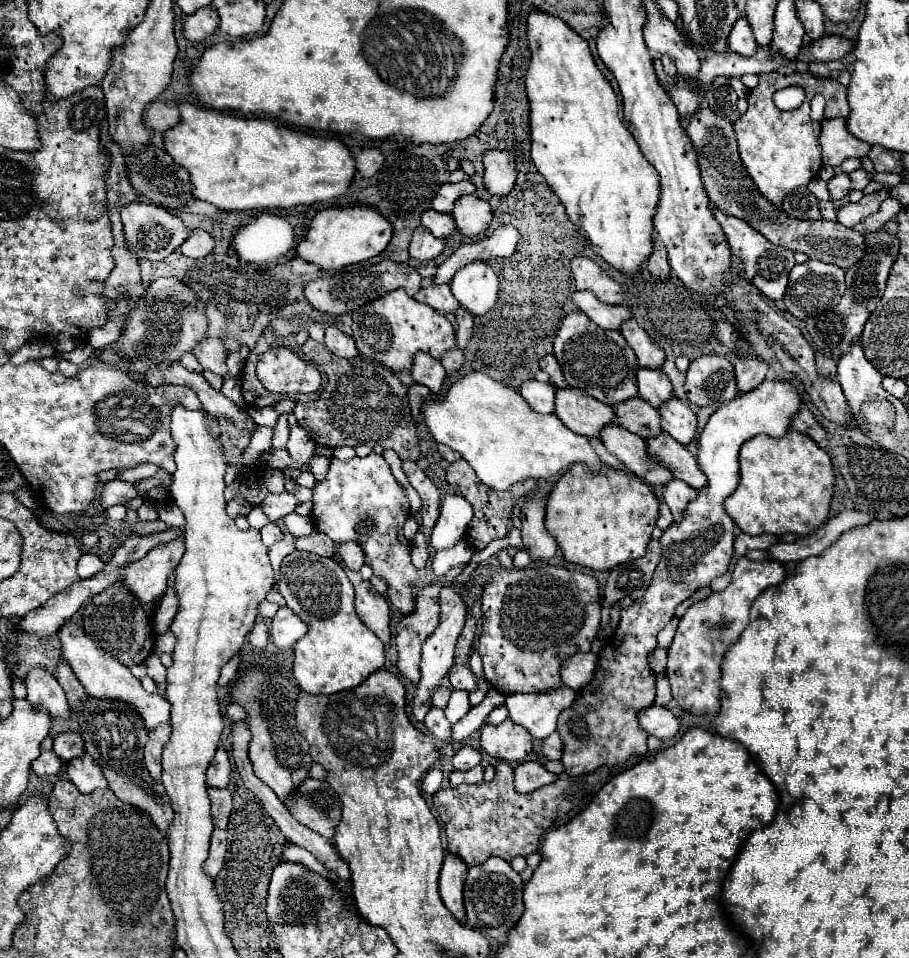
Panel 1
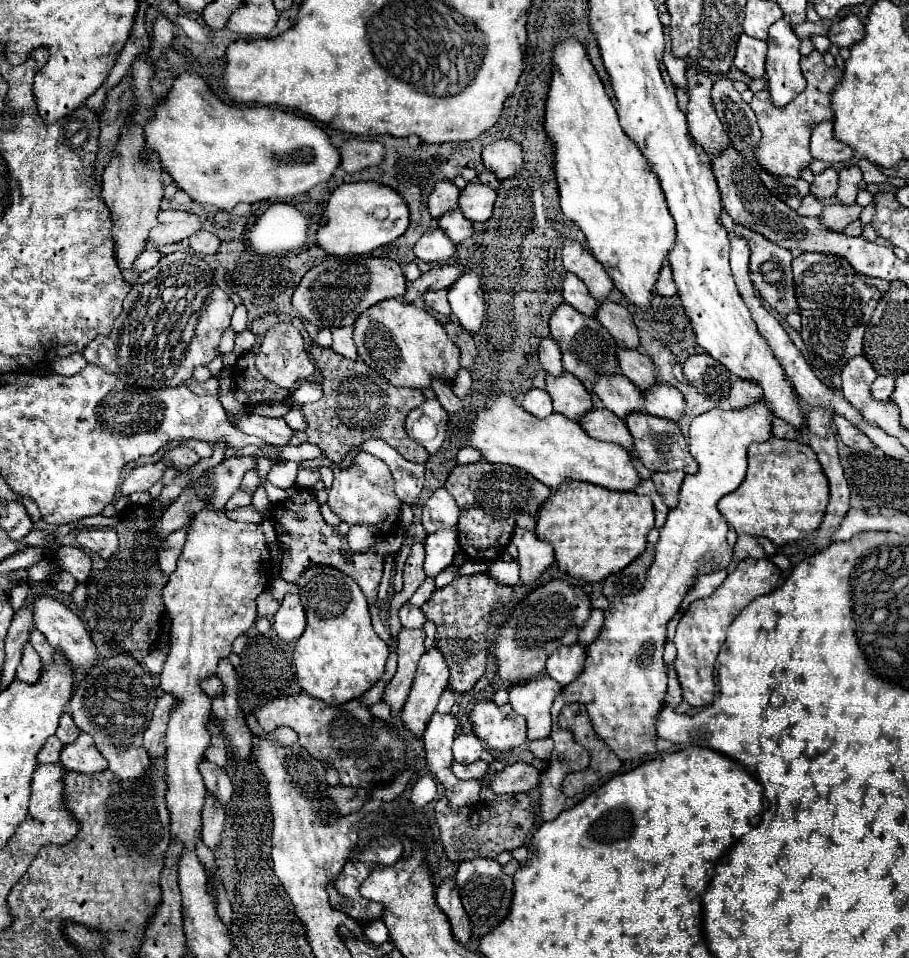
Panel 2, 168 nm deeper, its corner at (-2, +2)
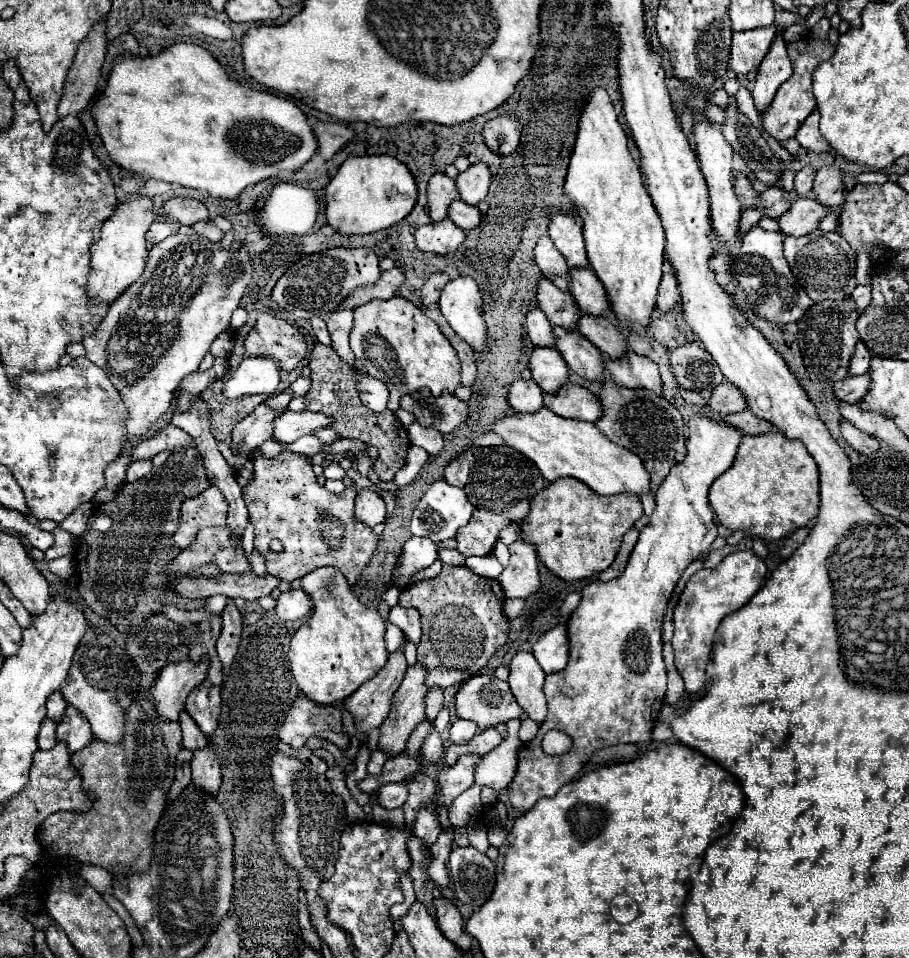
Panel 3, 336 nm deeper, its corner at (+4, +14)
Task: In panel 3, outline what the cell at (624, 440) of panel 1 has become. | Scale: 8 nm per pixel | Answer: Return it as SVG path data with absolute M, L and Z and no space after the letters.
M568 384L568 388L562 388L556 396L544 396L544 406L562 418L576 418L582 422L596 422L604 412L598 396L578 384Z

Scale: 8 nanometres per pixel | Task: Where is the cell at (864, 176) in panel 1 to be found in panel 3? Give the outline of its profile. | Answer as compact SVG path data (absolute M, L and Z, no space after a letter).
M822 166L814 180L816 200L826 206L840 206L844 204L846 188L844 188L844 174L838 168Z

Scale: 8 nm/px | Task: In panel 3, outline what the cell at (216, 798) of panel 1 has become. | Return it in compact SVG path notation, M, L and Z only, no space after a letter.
M188 712L180 714L180 726L182 726L182 746L196 752L202 748L208 748L208 738L202 734L202 730L196 726L196 722L188 716Z

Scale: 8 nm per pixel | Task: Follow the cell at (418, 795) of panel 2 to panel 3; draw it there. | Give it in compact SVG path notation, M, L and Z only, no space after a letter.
M406 782L386 784L378 792L378 804L382 804L384 808L390 808L390 810L404 806L406 798L408 798L408 786L406 786Z

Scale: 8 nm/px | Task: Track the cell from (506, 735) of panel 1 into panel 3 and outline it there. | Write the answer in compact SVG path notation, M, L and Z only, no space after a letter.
M474 676L474 678L466 680L456 692L456 714L458 714L458 718L476 722L478 730L488 730L488 728L496 728L498 724L506 724L512 718L522 718L522 708L516 704L516 698L512 696L510 686L506 682L502 682L494 676Z

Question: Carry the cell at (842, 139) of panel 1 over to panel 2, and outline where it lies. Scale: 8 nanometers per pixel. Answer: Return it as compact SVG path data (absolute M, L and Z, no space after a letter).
M820 122L810 138L810 152L814 158L830 164L846 162L852 158L852 148L838 142L832 134L832 122Z

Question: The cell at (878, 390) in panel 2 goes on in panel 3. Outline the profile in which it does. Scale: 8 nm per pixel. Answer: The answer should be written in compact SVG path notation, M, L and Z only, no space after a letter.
M860 374L860 376L850 376L834 384L834 396L844 402L860 402L870 390L870 374Z

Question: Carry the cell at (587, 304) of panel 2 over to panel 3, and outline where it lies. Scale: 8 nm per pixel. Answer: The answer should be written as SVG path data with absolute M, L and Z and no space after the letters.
M548 236L540 238L540 242L534 248L534 256L536 256L536 264L540 266L544 278L554 282L560 290L568 292L570 268L566 266L564 256L556 250L556 246L552 244L552 240Z

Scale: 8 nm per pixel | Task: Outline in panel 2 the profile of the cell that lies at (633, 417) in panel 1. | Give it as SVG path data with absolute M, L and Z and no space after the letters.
M600 376L594 382L594 394L602 404L612 410L618 418L626 418L628 412L642 408L642 394L626 376Z

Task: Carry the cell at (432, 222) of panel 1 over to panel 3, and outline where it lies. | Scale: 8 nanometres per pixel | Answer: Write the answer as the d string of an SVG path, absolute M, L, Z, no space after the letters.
M454 200L448 208L448 218L462 228L464 232L476 228L480 224L480 210L476 206L468 206L462 200Z

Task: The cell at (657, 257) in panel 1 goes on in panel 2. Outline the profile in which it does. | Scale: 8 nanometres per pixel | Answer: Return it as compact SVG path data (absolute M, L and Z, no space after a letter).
M668 264L660 272L660 278L658 278L658 284L656 284L656 292L660 296L666 296L666 298L676 296L676 286L674 286L674 280L672 280L672 270L670 270Z

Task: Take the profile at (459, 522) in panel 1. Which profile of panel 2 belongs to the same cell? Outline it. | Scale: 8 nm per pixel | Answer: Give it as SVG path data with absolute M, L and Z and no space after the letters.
M440 530L436 534L428 534L424 542L424 572L428 576L436 576L444 568L452 566L454 552L458 550L458 532Z

